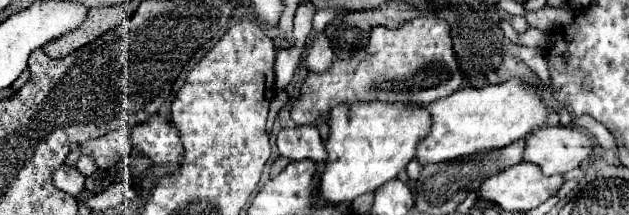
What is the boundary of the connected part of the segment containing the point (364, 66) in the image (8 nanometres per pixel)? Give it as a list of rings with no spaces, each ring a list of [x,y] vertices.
[[[438,16],[428,18],[416,18],[412,22],[406,22],[398,30],[388,30],[384,26],[378,26],[370,32],[370,44],[360,50],[350,60],[338,60],[322,74],[308,74],[300,88],[300,96],[292,104],[292,120],[298,126],[314,124],[318,116],[326,116],[330,108],[336,104],[354,104],[354,102],[410,102],[410,104],[430,104],[432,100],[446,98],[452,92],[460,90],[466,84],[466,74],[460,68],[460,62],[454,54],[452,44],[452,28],[446,20]]]

